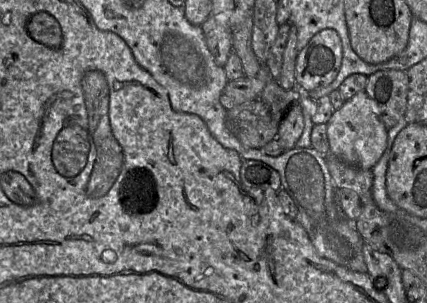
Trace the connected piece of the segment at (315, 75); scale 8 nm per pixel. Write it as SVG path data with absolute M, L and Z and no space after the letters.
M333 29L316 33L299 51L295 62L296 86L310 92L330 84L336 78L342 61L342 45Z

